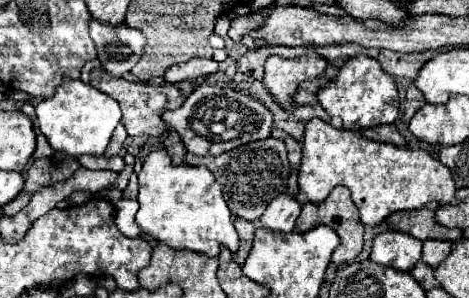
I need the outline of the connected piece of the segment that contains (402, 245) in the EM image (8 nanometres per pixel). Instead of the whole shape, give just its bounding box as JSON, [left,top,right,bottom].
[370,232,422,272]

